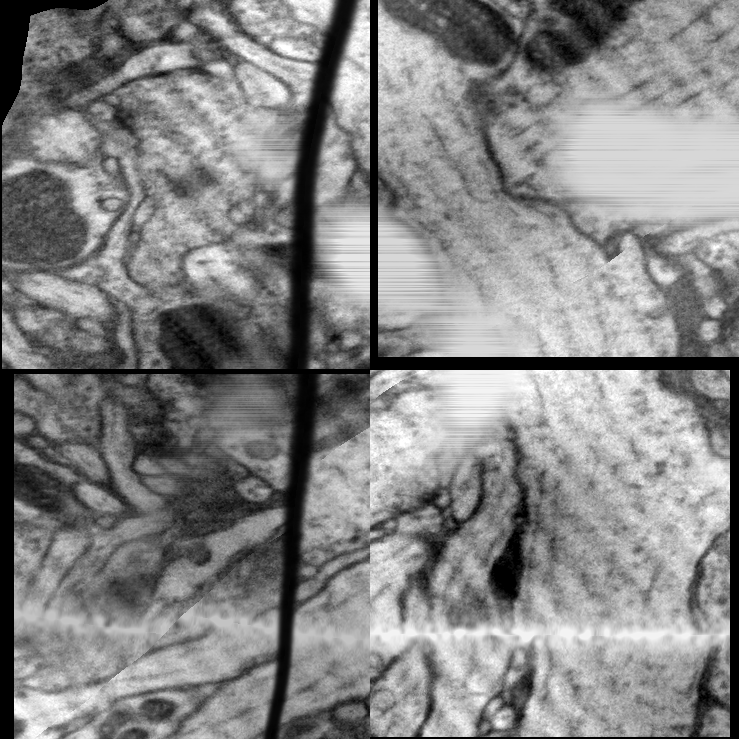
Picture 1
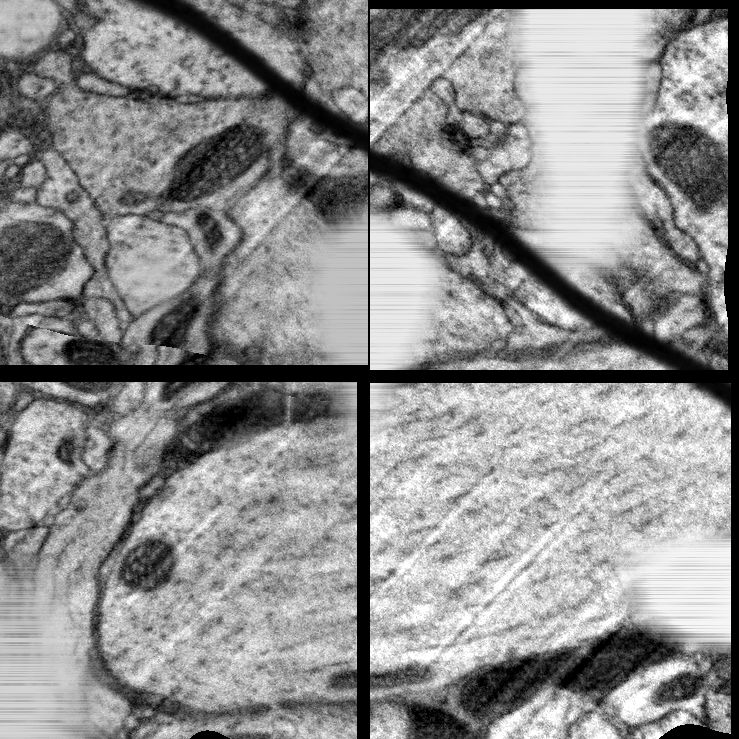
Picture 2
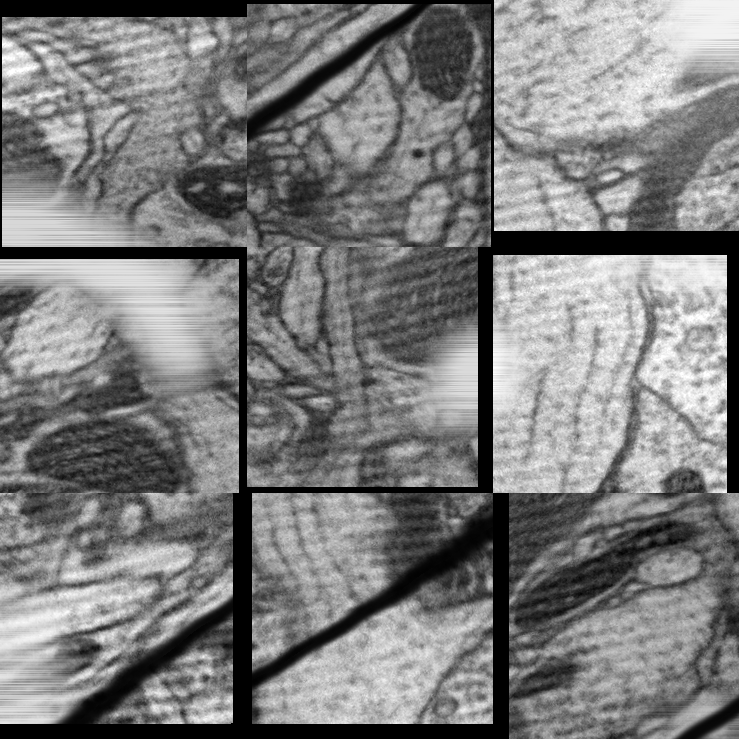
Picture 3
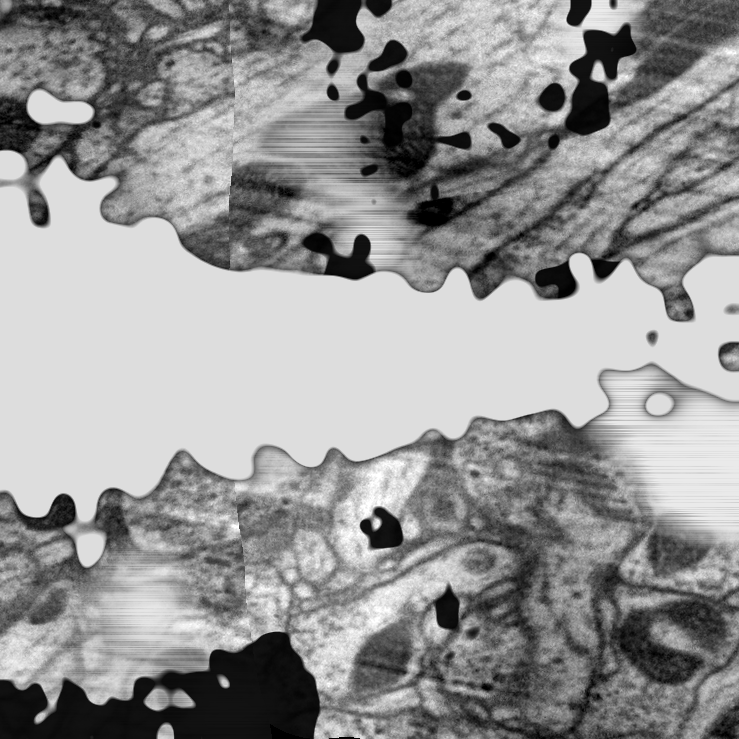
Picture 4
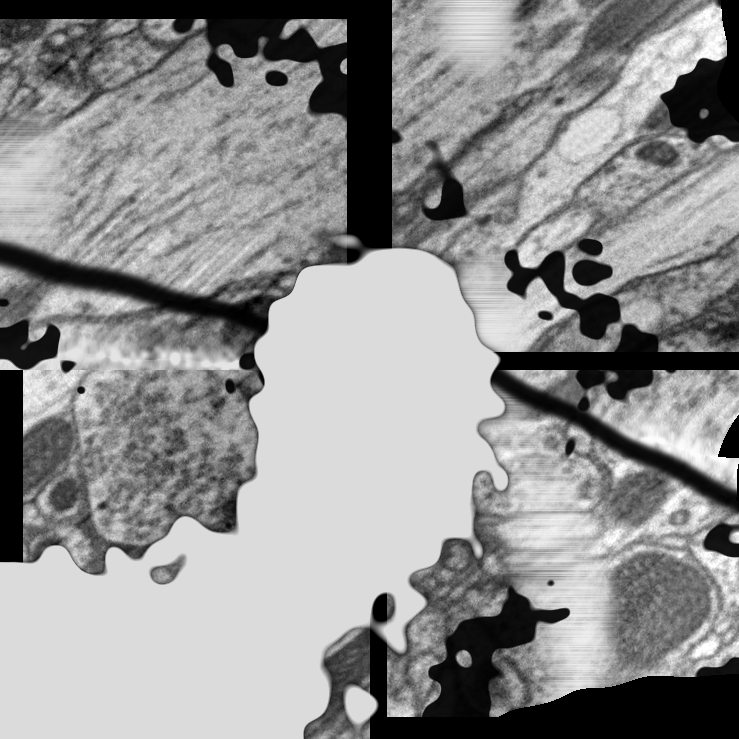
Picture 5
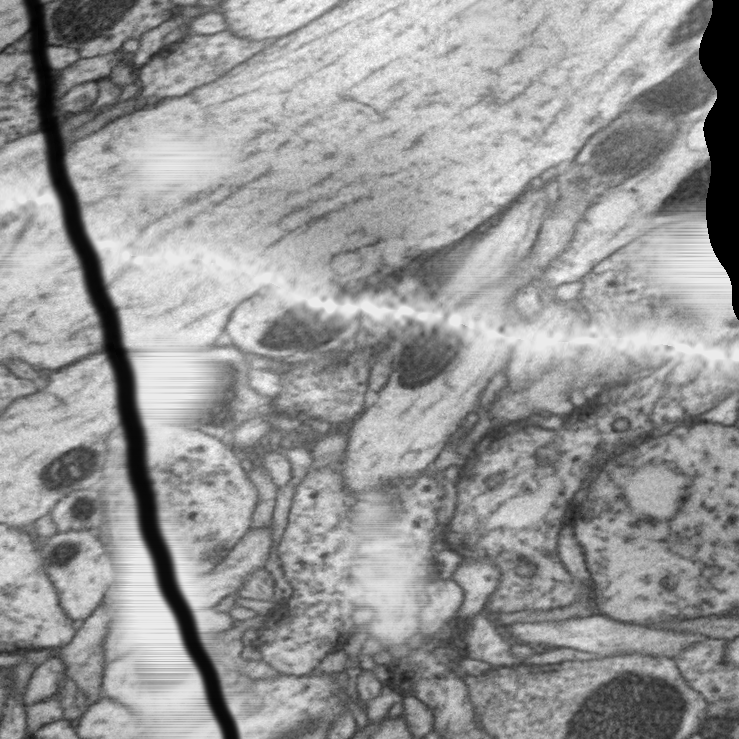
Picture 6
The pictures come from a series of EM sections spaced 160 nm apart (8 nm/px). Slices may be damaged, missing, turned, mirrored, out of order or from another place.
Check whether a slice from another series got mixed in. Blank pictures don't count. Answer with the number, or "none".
2

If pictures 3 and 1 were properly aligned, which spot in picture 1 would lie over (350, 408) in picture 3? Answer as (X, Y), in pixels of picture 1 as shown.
(166, 485)

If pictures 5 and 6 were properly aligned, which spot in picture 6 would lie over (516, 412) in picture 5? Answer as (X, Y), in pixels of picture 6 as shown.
(505, 519)

